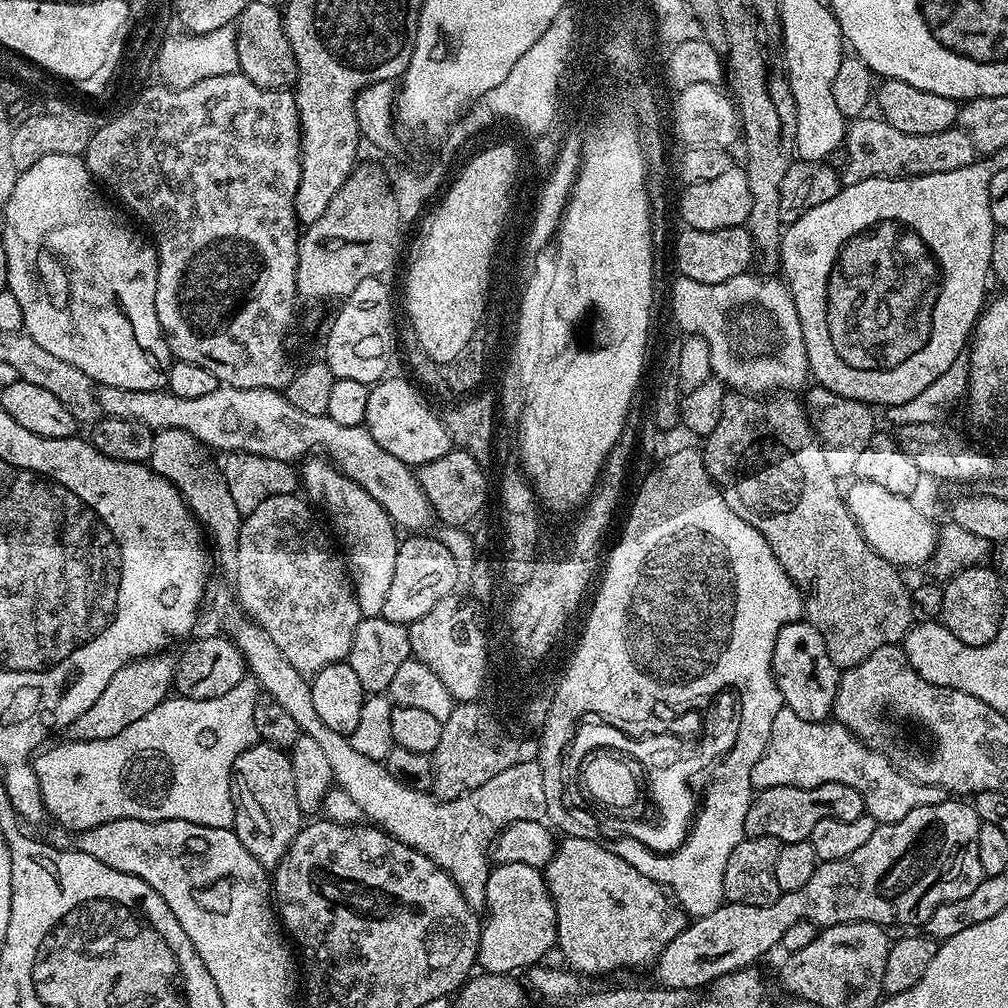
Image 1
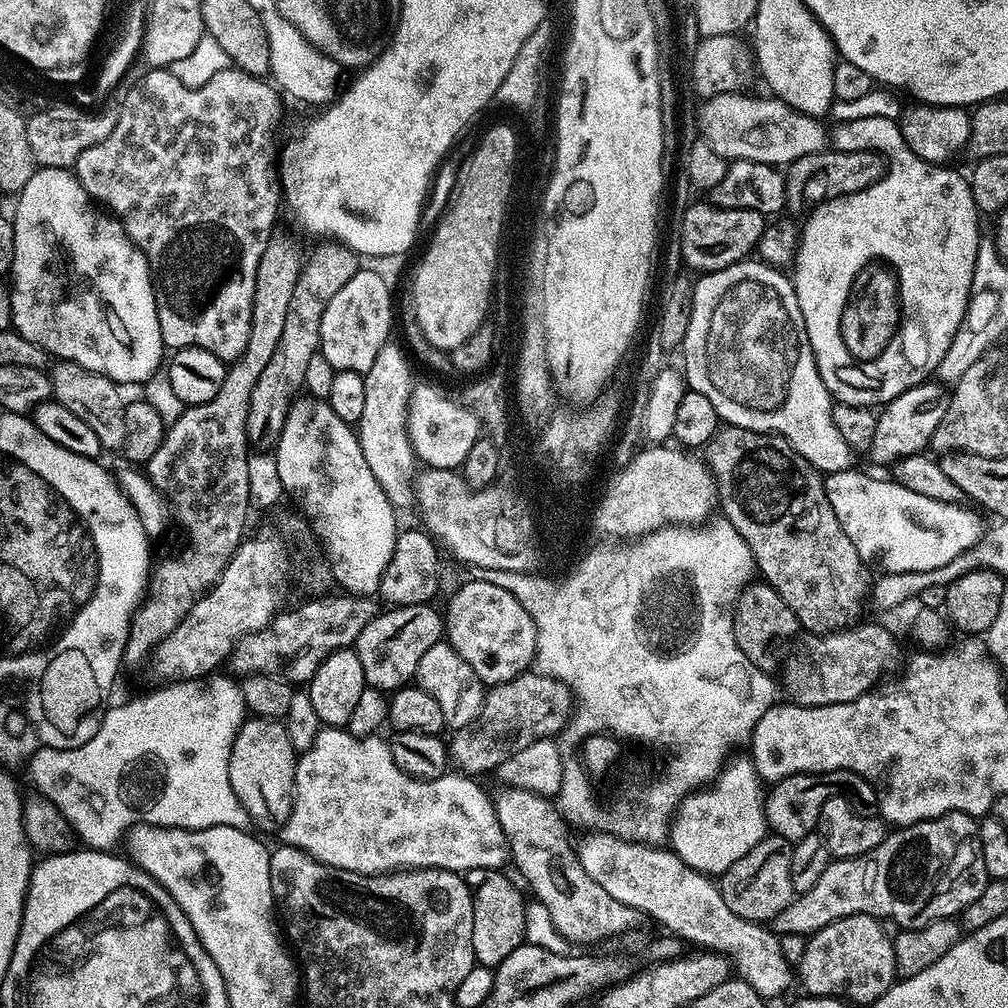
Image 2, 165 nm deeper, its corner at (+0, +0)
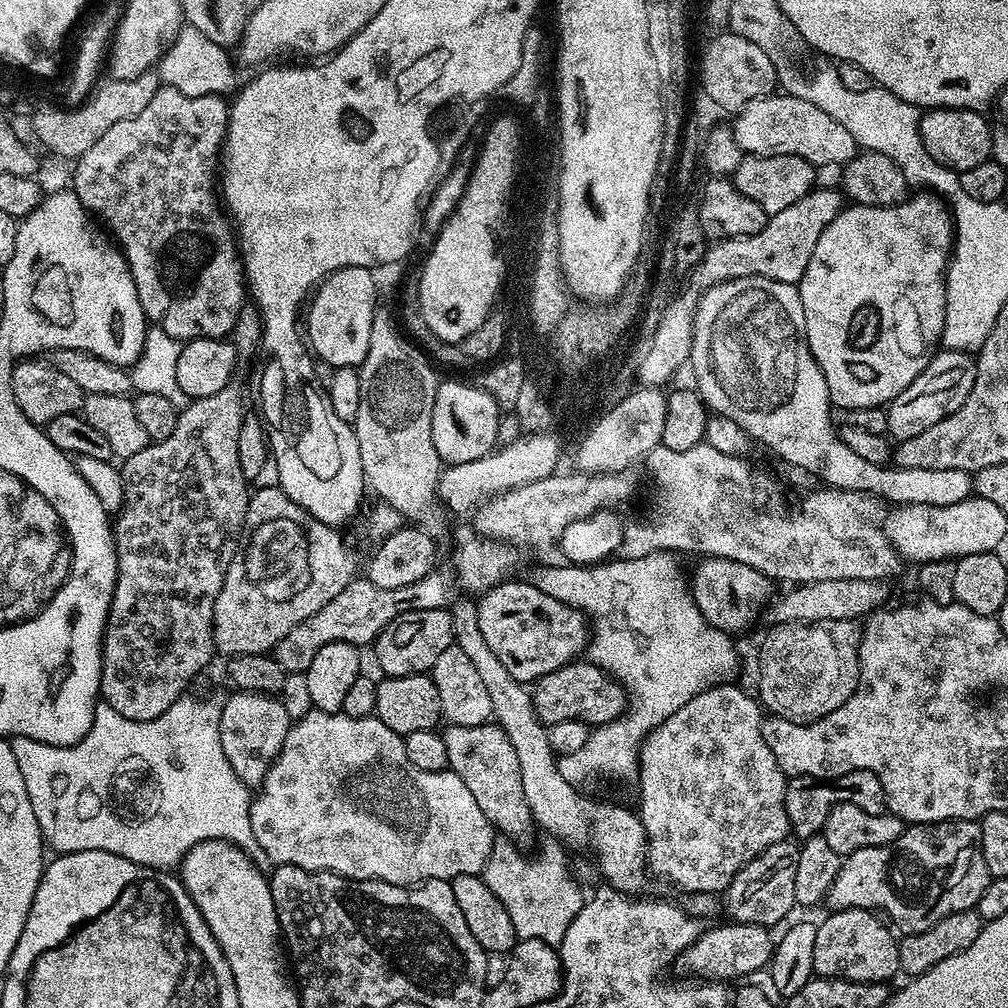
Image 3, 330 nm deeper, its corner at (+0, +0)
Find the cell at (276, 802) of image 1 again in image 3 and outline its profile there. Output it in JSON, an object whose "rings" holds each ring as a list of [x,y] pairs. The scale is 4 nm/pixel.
{"rings":[[[239,690],[231,694],[233,696],[229,695],[222,706],[222,718],[218,726],[222,750],[244,787],[256,790],[263,784],[270,766],[282,750],[282,742],[286,742],[286,734],[292,729],[294,721],[290,714],[286,714],[286,706],[282,706],[275,695]]]}

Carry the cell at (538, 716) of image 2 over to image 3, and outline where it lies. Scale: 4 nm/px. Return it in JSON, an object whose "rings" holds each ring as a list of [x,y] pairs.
{"rings":[[[575,660],[535,681],[531,689],[533,710],[545,726],[581,720],[589,726],[609,724],[624,715],[628,694],[616,680],[588,660]]]}

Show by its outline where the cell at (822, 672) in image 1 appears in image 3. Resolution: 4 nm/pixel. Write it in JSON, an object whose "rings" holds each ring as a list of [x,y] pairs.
{"rings":[[[720,556],[703,557],[690,574],[690,591],[703,618],[709,625],[729,634],[750,625],[763,613],[774,594],[773,581],[752,566]]]}

